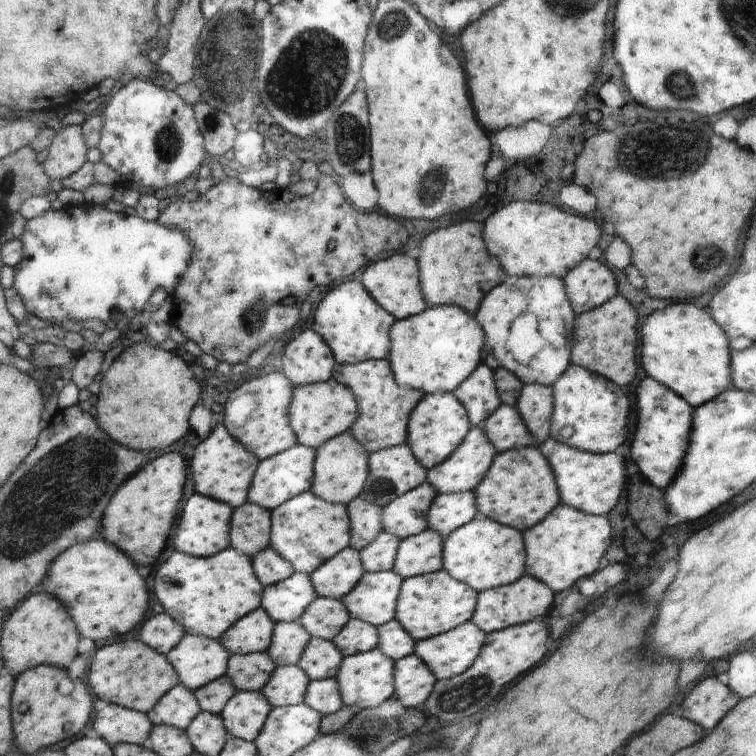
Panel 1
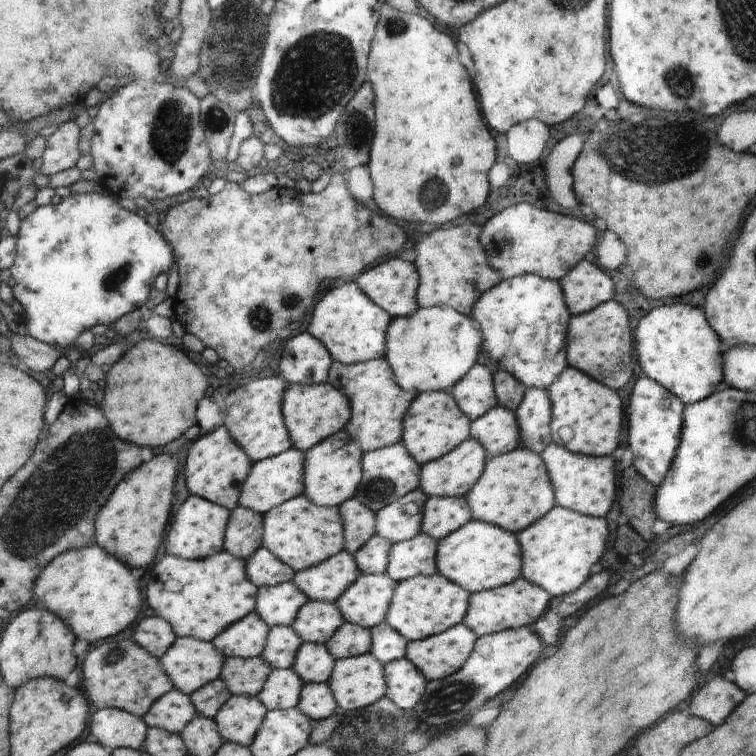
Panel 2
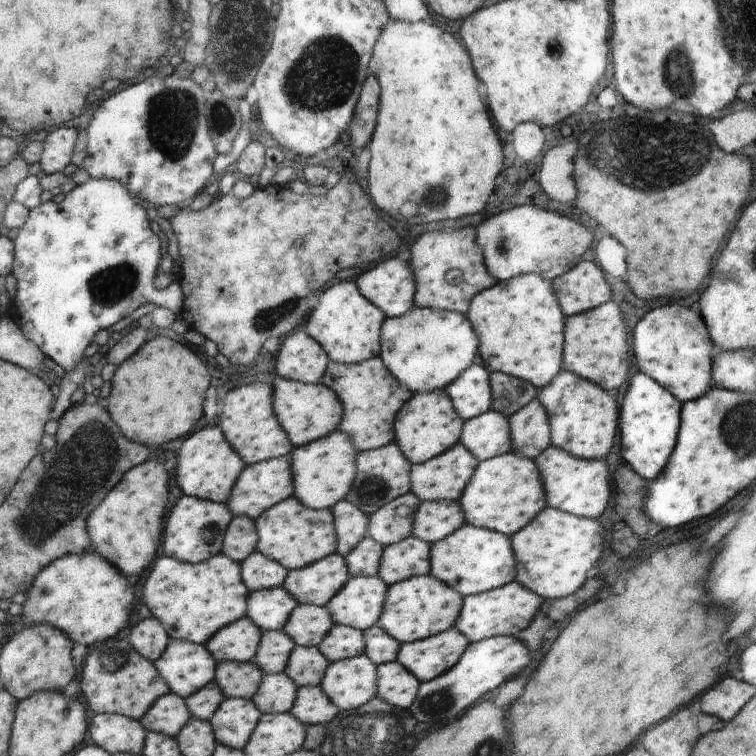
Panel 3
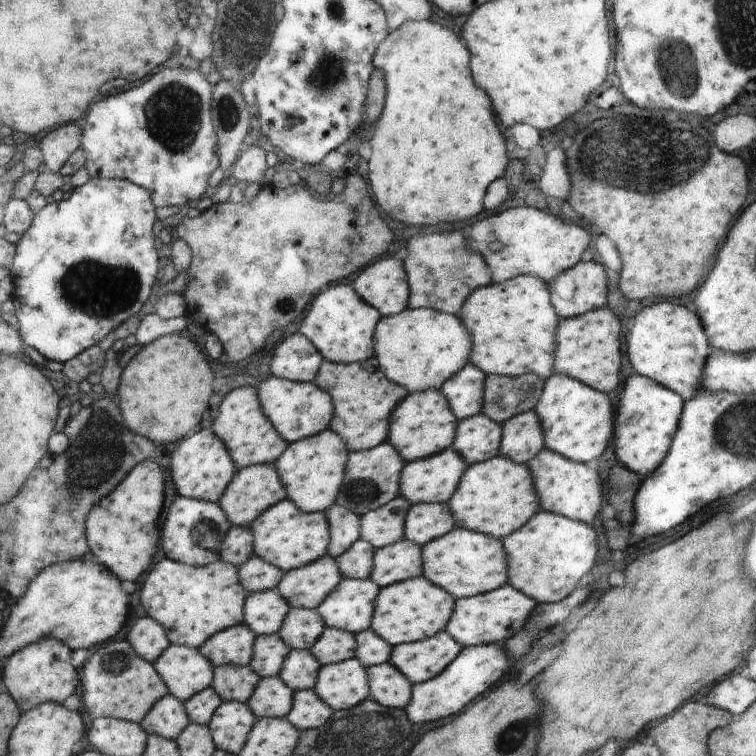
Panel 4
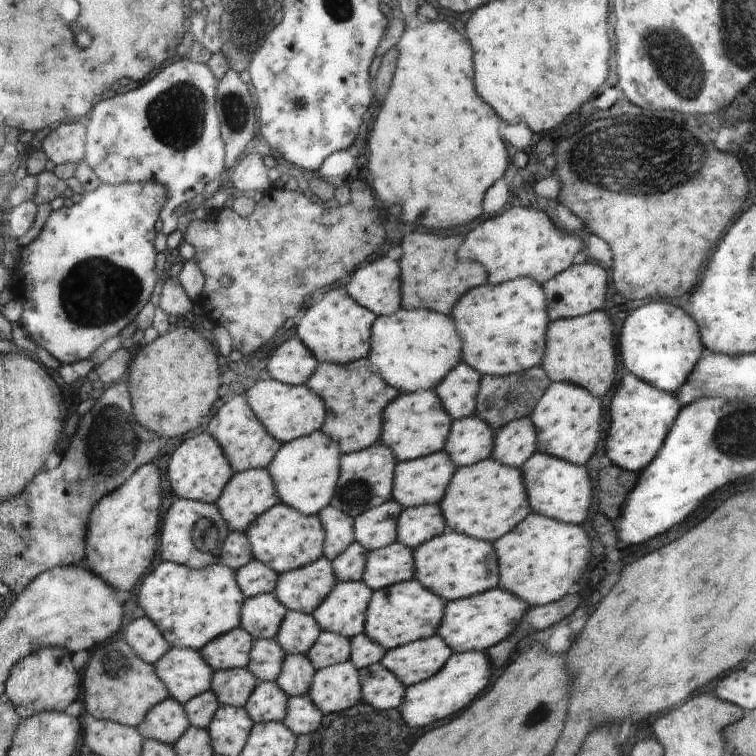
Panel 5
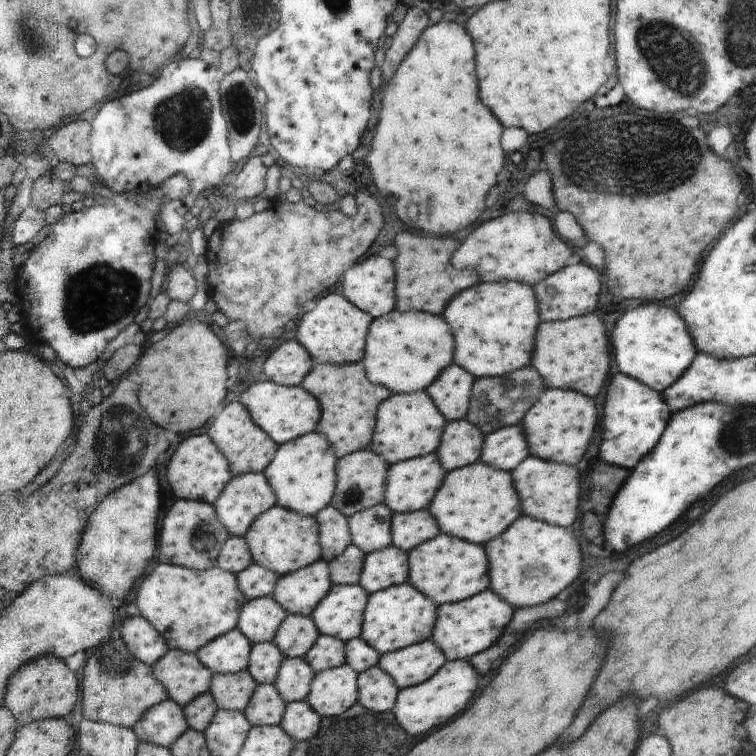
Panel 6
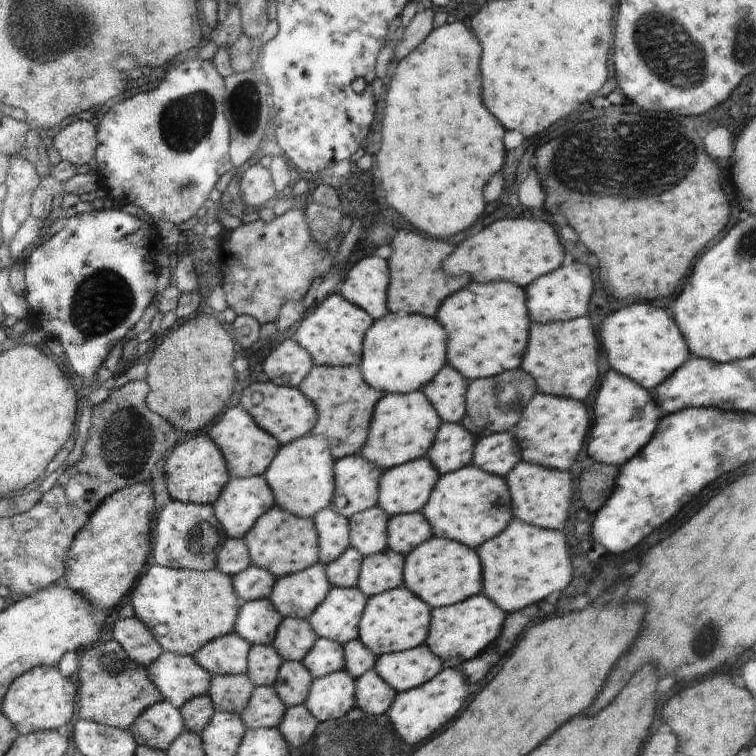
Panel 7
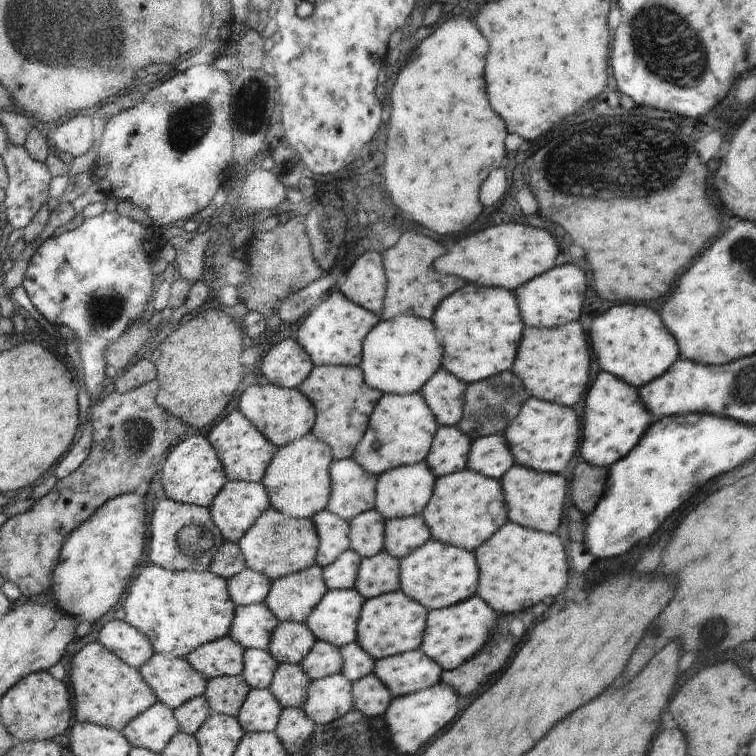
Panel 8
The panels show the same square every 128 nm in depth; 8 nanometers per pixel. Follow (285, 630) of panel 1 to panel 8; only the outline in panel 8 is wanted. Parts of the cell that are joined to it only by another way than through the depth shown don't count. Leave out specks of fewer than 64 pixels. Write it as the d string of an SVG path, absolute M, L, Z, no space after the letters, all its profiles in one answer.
M246 649L245 666L242 676L247 680L251 689L269 689L279 663L269 651Z

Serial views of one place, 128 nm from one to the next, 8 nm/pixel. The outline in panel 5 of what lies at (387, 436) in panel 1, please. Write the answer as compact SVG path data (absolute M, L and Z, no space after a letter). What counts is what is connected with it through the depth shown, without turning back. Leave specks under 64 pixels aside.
M367 358L343 365L321 362L315 374L306 381L306 386L326 403L326 421L321 431L339 442L343 454L367 449L378 442L384 410L402 394L380 378Z

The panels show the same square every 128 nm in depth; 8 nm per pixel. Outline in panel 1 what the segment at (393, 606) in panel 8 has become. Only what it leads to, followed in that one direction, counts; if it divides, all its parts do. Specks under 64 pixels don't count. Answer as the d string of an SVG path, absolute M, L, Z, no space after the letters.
M447 570L421 574L404 580L399 601L397 602L396 619L415 641L444 634L463 622L470 621L475 614L479 591L472 590L460 579L452 578Z

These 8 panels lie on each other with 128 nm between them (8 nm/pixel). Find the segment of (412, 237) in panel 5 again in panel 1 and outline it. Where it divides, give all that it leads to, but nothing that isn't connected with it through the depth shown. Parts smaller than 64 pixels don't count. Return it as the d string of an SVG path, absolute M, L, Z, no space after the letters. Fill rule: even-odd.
M460 222L440 228L428 234L422 242L420 250L420 282L424 282L424 294L428 294L428 302L432 306L438 304L456 304L462 306L468 314L475 315L479 312L480 302L484 296L506 280L506 272L502 270L498 258L492 258L486 250L482 238L484 224L480 222ZM424 272L424 278L422 278ZM462 284L462 286L458 286Z

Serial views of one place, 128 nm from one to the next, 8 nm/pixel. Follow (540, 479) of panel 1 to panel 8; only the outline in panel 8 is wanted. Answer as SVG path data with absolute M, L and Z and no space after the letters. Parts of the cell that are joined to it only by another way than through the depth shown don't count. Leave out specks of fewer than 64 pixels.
M468 468L439 477L440 482L435 482L436 498L421 517L430 527L432 539L473 552L508 521L503 485L499 479Z

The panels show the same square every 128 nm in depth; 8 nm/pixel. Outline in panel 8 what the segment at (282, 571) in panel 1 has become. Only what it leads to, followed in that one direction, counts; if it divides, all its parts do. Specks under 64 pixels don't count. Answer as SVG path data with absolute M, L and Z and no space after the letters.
M247 568L236 574L229 582L236 606L265 603L273 584L266 575Z

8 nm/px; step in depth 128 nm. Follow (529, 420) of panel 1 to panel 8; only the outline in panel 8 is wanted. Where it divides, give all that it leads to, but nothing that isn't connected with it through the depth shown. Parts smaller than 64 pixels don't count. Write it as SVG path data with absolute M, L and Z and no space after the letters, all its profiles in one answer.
M488 435L471 442L467 468L484 476L501 479L515 464L515 458L504 435Z

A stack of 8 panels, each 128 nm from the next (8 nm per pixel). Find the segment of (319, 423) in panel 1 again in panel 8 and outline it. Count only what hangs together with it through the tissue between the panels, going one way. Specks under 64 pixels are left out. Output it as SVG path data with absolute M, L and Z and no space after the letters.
M252 384L243 389L238 400L238 409L264 436L278 446L290 444L311 433L318 420L314 404L297 389L275 386L274 384Z

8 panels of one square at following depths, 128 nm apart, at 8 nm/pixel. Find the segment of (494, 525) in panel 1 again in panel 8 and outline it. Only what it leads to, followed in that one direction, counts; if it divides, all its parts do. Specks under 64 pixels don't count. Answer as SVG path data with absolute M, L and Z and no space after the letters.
M431 539L402 560L401 578L402 590L430 612L474 597L479 588L479 563L473 552Z

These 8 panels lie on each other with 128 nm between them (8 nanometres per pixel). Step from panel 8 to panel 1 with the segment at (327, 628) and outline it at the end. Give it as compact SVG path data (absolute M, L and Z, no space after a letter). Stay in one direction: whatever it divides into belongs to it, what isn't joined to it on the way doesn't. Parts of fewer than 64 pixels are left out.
M394 569L366 570L358 585L342 601L351 617L378 628L396 617L403 582L404 578Z

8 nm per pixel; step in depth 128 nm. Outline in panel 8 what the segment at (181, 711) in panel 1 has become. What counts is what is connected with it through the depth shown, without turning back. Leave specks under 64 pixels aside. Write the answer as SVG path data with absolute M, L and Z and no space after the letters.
M159 701L150 710L130 722L123 730L134 747L144 747L163 754L168 744L181 731L173 708Z

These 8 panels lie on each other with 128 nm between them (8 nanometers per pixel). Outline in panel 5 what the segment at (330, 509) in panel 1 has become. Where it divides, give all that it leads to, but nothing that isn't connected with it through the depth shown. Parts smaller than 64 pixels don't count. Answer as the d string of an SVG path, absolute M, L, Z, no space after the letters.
M282 500L256 518L245 534L251 541L254 558L280 574L318 561L323 556L323 547L327 540L327 533L318 515L304 515L291 506L286 506Z

